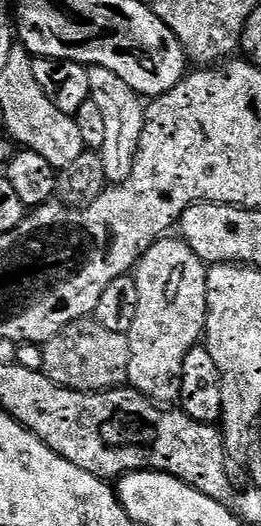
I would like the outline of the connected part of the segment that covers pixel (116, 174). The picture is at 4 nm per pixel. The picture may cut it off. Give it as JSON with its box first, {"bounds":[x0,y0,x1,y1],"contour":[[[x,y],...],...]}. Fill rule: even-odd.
{"bounds":[88,66,146,184],"contour":[[[93,66],[89,69],[88,75],[92,93],[90,101],[98,104],[98,109],[102,111],[102,120],[106,124],[106,144],[102,144],[98,153],[100,159],[104,161],[109,183],[119,184],[125,182],[132,174],[144,127],[146,106],[141,95],[136,94],[134,88],[130,88],[130,84],[126,84],[126,80],[122,80],[122,76],[114,76],[114,72],[110,72],[110,68]]]}

